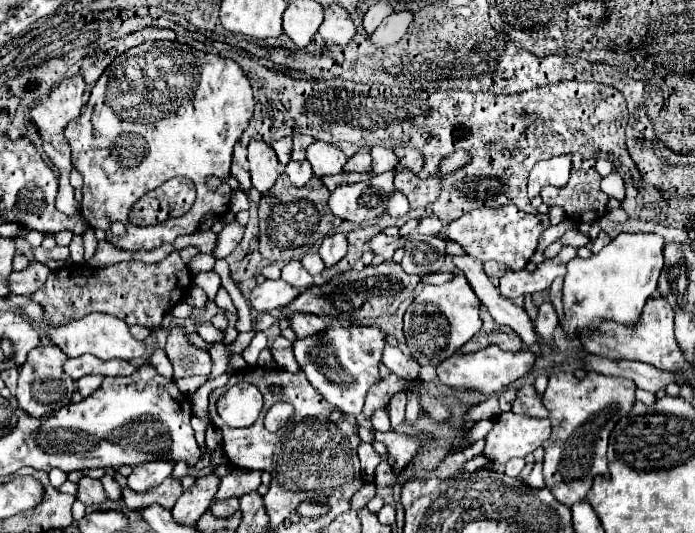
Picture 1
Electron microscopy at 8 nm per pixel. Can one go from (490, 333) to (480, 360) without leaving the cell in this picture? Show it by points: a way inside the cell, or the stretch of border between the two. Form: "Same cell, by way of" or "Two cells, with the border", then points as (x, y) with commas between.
Two cells, with the border (460, 352), (460, 354), (475, 353), (475, 351), (486, 349), (489, 345), (498, 345), (501, 349), (512, 352), (525, 348)

